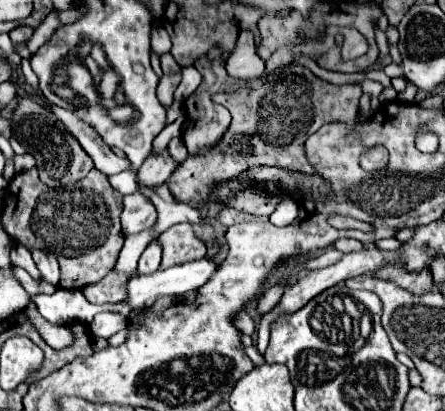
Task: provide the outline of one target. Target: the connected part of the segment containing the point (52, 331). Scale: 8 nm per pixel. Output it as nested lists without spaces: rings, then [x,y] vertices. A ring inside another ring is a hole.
[[[30,303],[24,311],[49,347],[65,349],[65,347],[69,347],[73,343],[71,341],[73,335],[69,333],[69,329],[67,327],[59,327],[59,325],[51,325],[51,323],[41,317],[34,303]]]

